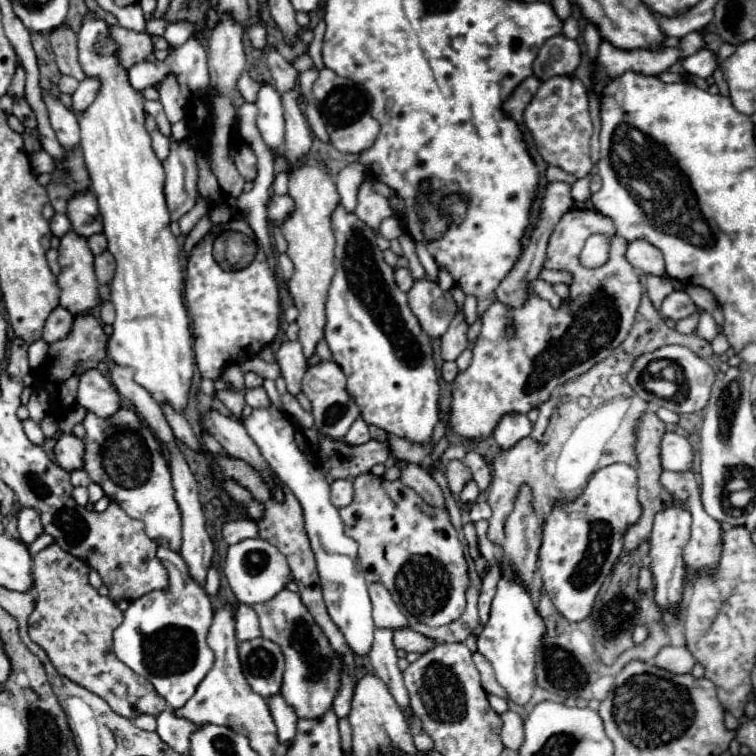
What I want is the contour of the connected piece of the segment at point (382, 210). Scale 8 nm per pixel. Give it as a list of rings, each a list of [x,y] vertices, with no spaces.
[[[364,181],[358,189],[358,205],[356,205],[354,213],[356,213],[356,217],[360,217],[360,221],[364,221],[374,231],[380,227],[380,223],[386,217],[394,215],[386,197],[382,197],[378,191],[374,191],[374,185],[370,181]]]

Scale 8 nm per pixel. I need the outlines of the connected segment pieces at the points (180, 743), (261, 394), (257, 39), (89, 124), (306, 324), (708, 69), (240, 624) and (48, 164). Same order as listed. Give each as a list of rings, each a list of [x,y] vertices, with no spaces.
[[[162,711],[156,717],[156,723],[158,723],[156,733],[166,745],[170,745],[178,753],[188,753],[188,749],[190,749],[188,737],[196,729],[194,723],[190,723],[188,719],[176,717],[172,711]]]
[[[262,387],[244,389],[244,399],[246,399],[246,405],[250,405],[250,407],[268,407],[270,405],[270,399]]]
[[[262,25],[250,27],[248,35],[250,35],[250,41],[252,41],[252,45],[254,45],[256,49],[264,49],[264,47],[266,47],[266,31],[264,31]]]
[[[86,13],[78,31],[78,61],[86,77],[100,81],[98,95],[94,103],[78,117],[82,151],[86,169],[90,173],[90,191],[98,199],[100,213],[104,217],[104,235],[108,239],[108,251],[116,259],[116,273],[112,279],[112,303],[116,307],[114,333],[108,341],[108,357],[134,369],[134,379],[138,385],[148,389],[158,403],[168,401],[176,411],[182,411],[188,399],[192,373],[194,373],[194,349],[190,319],[182,303],[182,267],[180,267],[180,247],[170,231],[170,213],[164,201],[164,167],[152,151],[152,141],[146,131],[146,111],[144,97],[140,91],[132,89],[128,81],[128,71],[120,65],[118,45],[114,39],[100,41],[98,37],[110,35],[110,25]]]
[[[324,161],[302,163],[288,171],[288,195],[294,199],[294,211],[282,221],[280,229],[288,243],[286,255],[294,263],[294,275],[288,281],[290,295],[300,315],[296,319],[300,333],[298,341],[304,347],[304,355],[310,357],[314,353],[316,343],[324,335],[324,305],[328,287],[334,275],[334,233],[332,233],[332,213],[340,203],[336,183],[326,169]]]
[[[700,49],[694,55],[682,59],[682,67],[684,67],[684,73],[706,79],[716,69],[716,55],[712,51],[708,51],[708,49]]]
[[[238,605],[236,613],[236,637],[242,641],[242,633],[260,633],[260,623],[250,605]]]
[[[38,151],[38,153],[30,155],[30,167],[32,167],[34,175],[52,173],[54,171],[54,159],[46,151]]]

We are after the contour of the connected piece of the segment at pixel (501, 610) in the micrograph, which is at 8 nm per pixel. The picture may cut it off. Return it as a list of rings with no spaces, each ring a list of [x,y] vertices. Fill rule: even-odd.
[[[504,557],[498,559],[498,567],[500,581],[492,599],[490,619],[478,635],[478,651],[492,663],[496,681],[506,689],[508,699],[516,705],[526,707],[536,687],[536,649],[540,647],[540,641],[546,637],[546,623],[534,607],[530,587],[520,581],[518,573],[508,569]]]

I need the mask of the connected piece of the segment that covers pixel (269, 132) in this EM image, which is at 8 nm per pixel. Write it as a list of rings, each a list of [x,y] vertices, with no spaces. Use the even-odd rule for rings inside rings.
[[[264,83],[258,91],[258,129],[262,133],[264,143],[268,149],[276,151],[284,143],[284,117],[282,117],[282,101],[280,93]]]

